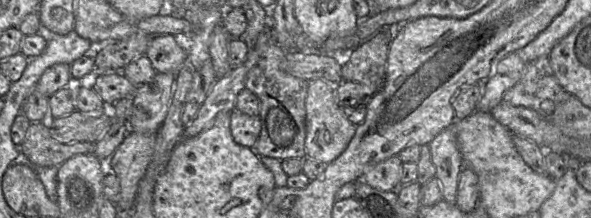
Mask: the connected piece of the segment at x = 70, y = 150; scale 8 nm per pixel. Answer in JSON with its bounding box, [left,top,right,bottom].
[20,123,95,167]

